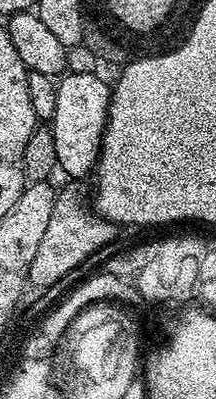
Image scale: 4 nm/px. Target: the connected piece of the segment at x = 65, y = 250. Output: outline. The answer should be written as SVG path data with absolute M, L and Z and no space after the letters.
M66 198L60 206L54 206L50 214L49 225L42 234L41 244L30 264L28 281L31 287L50 288L56 285L62 278L74 271L84 263L92 254L110 243L120 232L119 227L108 220L87 211L87 205L79 201Z

